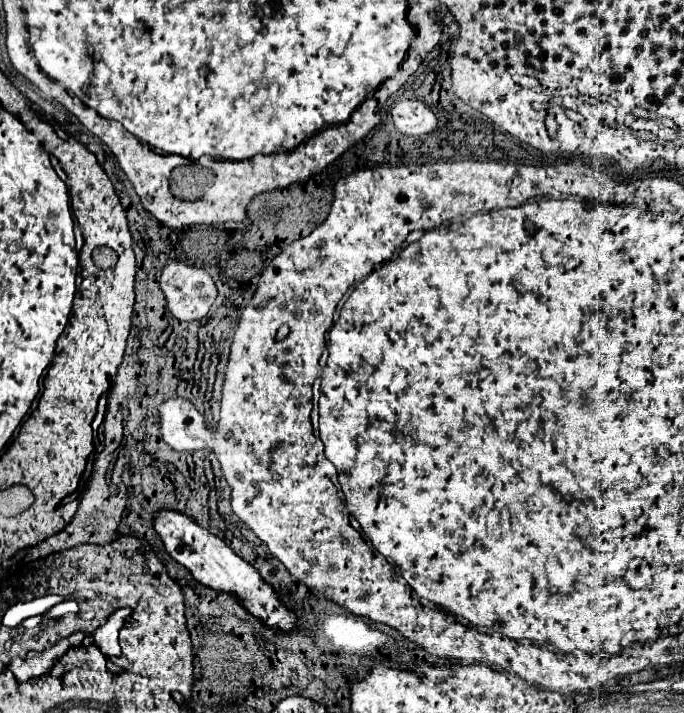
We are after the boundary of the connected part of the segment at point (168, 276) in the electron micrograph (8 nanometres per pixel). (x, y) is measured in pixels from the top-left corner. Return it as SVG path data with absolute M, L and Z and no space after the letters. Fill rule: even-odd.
M170 260L162 268L160 288L168 300L168 310L180 321L200 321L207 316L218 295L216 285L206 268L186 264L182 260Z

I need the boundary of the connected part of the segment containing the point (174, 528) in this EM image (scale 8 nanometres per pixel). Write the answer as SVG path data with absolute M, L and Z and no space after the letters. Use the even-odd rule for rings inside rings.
M160 508L154 512L154 528L156 528L158 536L162 538L166 552L176 562L186 566L200 584L210 586L214 590L224 590L224 592L236 594L244 602L244 606L248 608L250 614L254 614L256 618L260 618L266 626L270 626L274 630L288 632L294 628L296 616L280 602L278 594L272 590L270 584L266 584L260 578L256 568L252 564L248 564L246 560L242 560L238 554L234 554L226 546L226 542L220 540L218 536L214 536L208 528L202 528L192 516L186 516L180 510Z

